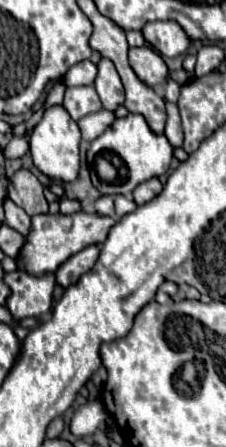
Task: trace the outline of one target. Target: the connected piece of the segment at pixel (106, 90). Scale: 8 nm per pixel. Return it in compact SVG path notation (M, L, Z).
M108 58L100 60L98 76L96 76L94 86L98 90L102 106L106 110L116 110L120 104L124 104L124 86L122 86L122 80L120 80L114 64Z

